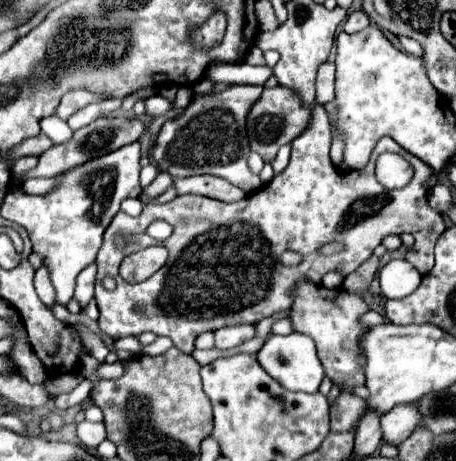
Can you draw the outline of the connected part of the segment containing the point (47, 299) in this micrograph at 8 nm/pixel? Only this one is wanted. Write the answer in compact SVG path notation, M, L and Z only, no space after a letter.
M40 266L40 268L36 270L34 286L36 286L36 292L38 292L40 300L42 300L46 306L54 306L54 304L56 304L56 292L54 292L54 286L52 286L52 282L50 282L50 276L48 276L46 266Z

